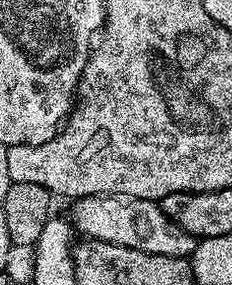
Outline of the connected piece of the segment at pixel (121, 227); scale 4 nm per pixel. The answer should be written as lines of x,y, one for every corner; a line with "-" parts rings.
102,195
77,197
71,205
72,227
81,238
132,247
150,252
151,255
191,258
196,250
198,238
190,235
190,231
182,231
182,227
178,227
178,223
174,223
174,219
170,219
170,215
166,215
166,211
162,211
162,207
155,201

